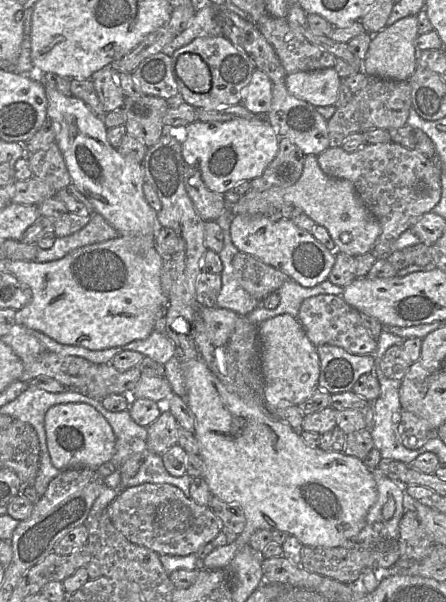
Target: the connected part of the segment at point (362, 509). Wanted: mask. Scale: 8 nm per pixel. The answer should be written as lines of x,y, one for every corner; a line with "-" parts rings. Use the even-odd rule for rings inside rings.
200,357
183,362
182,372
187,391
186,402
194,414
195,437
199,444
199,456
203,461
202,478
207,483
211,493
217,496
220,500
240,505
246,518
245,528
239,535
237,535
234,542
214,548
203,559
206,569
227,569
235,554
243,546
248,544
252,534
258,529
267,529
271,531
278,529
287,532
291,536
295,536
303,546
311,547
337,547
342,545
345,541
351,540
362,530
366,524
368,511
377,501
378,497
377,485
373,472
366,467
363,460
347,455
344,452
329,452
324,451
319,447
311,447
307,445
302,439
299,431
295,431
292,427
283,422
272,420
264,412
262,412
262,402
264,401
262,401
250,388
233,388
233,391
230,391
228,387
212,373
207,364

